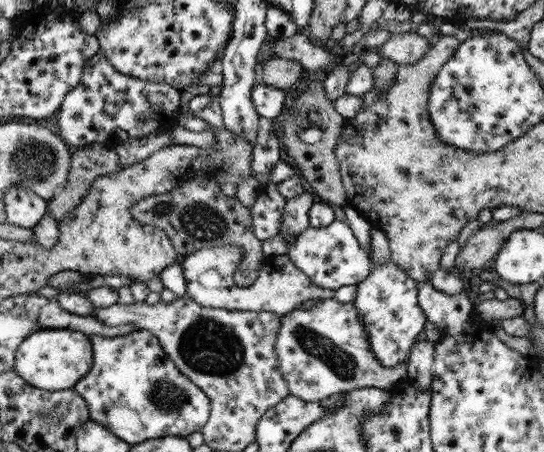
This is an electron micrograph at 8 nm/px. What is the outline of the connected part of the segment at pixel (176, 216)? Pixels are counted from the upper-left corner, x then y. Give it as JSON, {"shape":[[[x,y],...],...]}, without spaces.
{"shape":[[[217,178],[186,180],[169,192],[151,195],[135,202],[131,207],[131,214],[143,226],[165,231],[180,257],[199,249],[225,244],[241,247],[244,268],[234,274],[234,283],[237,286],[251,286],[259,276],[261,265],[268,259],[263,254],[262,242],[254,236],[250,209],[243,206],[236,196],[223,194]]]}

